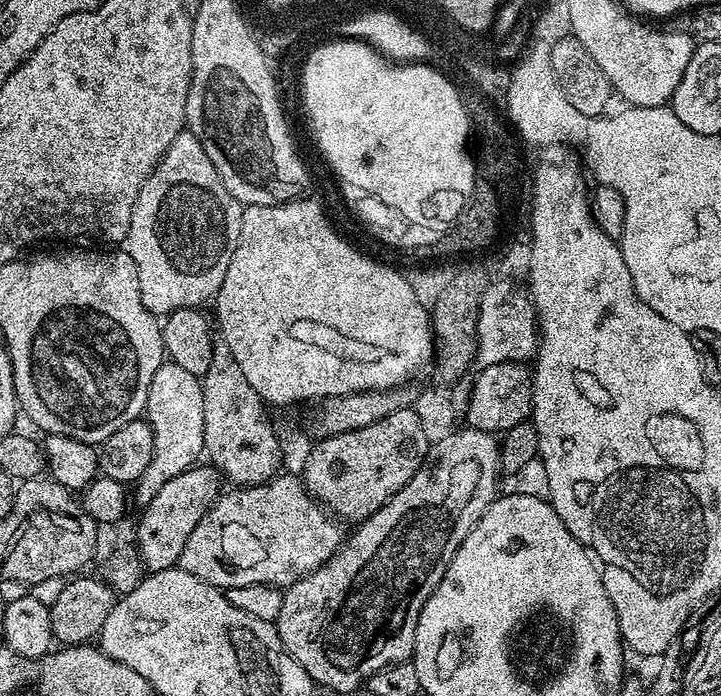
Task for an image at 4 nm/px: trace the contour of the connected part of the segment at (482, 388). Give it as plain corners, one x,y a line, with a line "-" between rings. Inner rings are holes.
507,360
498,362
494,366
480,368
477,373
472,380
472,393
466,405
467,427
493,434
503,434
509,432
514,426
525,423
531,417
534,372
527,363

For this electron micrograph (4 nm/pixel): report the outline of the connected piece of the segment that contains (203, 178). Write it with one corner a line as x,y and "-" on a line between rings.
180,132
178,138
170,142
164,157
156,163
156,169
146,178
134,202
134,214
130,214
126,251
130,258
134,258
134,266
138,266
142,306
146,306
153,316
163,318
174,310
200,308
207,300
209,303
226,278
241,226
242,205
220,181
214,162
210,162
206,150
202,150
202,142
198,142
192,132

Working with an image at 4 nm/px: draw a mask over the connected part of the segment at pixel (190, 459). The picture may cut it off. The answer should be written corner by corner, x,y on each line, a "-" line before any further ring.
171,362
160,364
158,370
154,370
154,378
150,378
150,390
144,407
148,424
154,430
154,454
150,466
146,466
142,478
135,481
136,496
134,492
134,500
135,503
137,500
137,505
148,504
154,498
154,494
158,494
158,490
162,490
162,486
166,486
166,482
170,482
170,478
174,478
185,472
186,469
193,467
199,461
196,459
202,456
204,452
204,426
202,424
202,386
200,381
201,377
189,374
182,366

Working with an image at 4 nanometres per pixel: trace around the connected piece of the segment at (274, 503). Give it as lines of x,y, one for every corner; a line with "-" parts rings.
277,475
264,484
240,486
217,496
202,522
198,522
190,538
186,538
179,567
221,590
251,584
272,584
283,590
321,568
342,547
341,525
304,489
303,479
284,475

